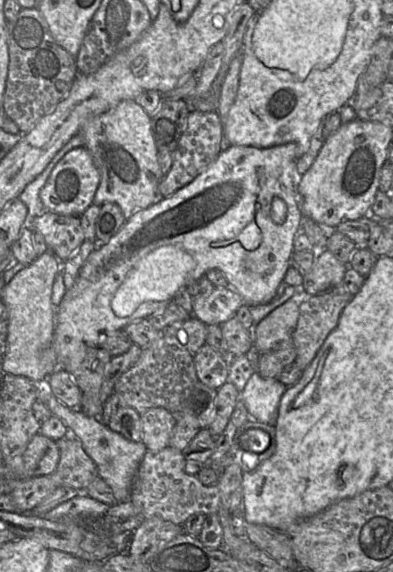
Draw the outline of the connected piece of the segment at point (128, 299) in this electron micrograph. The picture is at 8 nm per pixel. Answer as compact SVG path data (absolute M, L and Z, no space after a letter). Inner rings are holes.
M293 142L268 148L256 148L252 146L227 145L216 160L193 181L176 191L173 195L161 198L156 203L146 209L134 213L126 220L121 229L105 244L99 246L89 255L82 266L74 285L66 290L55 313L55 330L52 348L56 355L57 368L52 371L66 370L66 367L75 369L84 360L87 350L93 347L101 347L107 337L116 330L124 328L137 319L147 319L153 313L162 313L166 306L173 301L177 293L186 290L193 282L198 281L204 274L213 268L221 270L229 286L234 289L244 300L244 303L262 305L271 302L275 296L279 285L283 282L285 274L290 267L290 257L294 252L293 244L296 235L301 232L301 201L297 195L298 178L300 174L296 170L297 145ZM274 197L281 198L287 205L286 221L278 225L270 217L271 202Z

